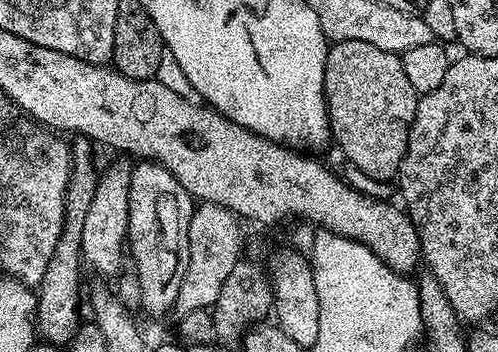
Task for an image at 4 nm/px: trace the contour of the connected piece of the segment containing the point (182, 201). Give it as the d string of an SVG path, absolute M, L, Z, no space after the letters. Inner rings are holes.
M142 160L137 165L130 176L128 250L134 253L134 274L142 293L142 310L154 318L162 318L173 311L188 268L188 224L196 202L168 168L153 160Z

